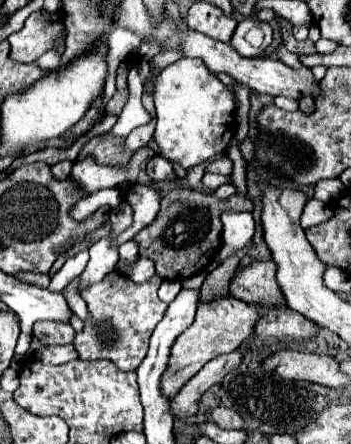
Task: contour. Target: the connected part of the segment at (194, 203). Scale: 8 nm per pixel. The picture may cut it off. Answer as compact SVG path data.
M173 189L173 191L167 191L161 199L161 209L155 217L153 223L149 223L147 227L143 227L135 237L133 241L139 245L139 255L141 257L147 257L155 263L155 269L157 269L157 275L167 279L167 281L177 281L177 279L187 279L195 273L203 273L203 267L209 267L211 261L215 259L223 239L221 239L221 215L227 213L227 211L251 211L253 205L247 197L241 197L241 195L233 195L229 199L217 199L217 197L211 197L203 191L193 191L193 189Z

